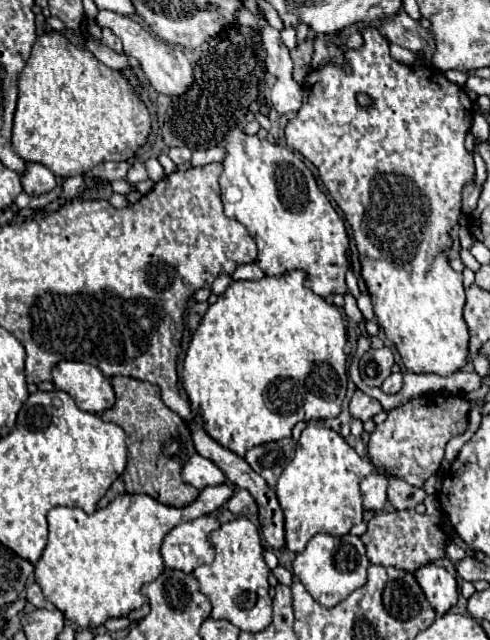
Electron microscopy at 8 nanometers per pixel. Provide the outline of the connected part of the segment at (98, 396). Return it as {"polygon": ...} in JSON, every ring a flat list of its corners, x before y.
{"polygon":[[60,361,52,369,52,383,66,391,78,409,102,415,114,405,114,391,110,379,100,369,80,361]]}

